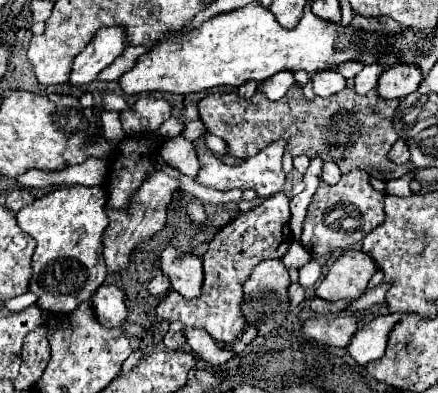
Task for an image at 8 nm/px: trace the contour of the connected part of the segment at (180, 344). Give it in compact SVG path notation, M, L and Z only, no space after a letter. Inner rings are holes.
M168 332L162 342L168 350L180 350L186 346L186 336L184 336L184 332Z

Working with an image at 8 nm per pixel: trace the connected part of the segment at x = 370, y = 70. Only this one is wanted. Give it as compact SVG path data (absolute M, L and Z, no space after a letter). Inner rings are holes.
M366 64L364 68L362 68L362 72L354 78L354 90L362 96L362 94L366 94L366 92L370 92L370 90L374 90L376 88L376 84L378 84L378 78L380 78L380 74L382 74L382 66L380 64Z

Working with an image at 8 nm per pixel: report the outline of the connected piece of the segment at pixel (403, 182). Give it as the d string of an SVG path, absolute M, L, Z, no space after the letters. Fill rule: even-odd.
M408 172L406 178L398 178L398 180L390 180L386 184L386 192L388 194L398 194L398 196L408 196L410 194L410 188L408 188L408 182L412 180L414 172Z

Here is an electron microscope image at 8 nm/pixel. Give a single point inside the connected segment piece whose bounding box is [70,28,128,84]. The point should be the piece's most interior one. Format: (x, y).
(109, 44)

